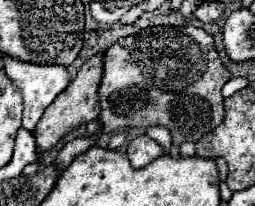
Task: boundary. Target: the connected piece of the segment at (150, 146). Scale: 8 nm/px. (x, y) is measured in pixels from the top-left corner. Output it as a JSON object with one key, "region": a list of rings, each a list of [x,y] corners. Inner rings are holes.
{"region":[[[138,136],[128,146],[128,158],[134,168],[144,168],[146,164],[150,164],[152,160],[156,160],[162,154],[164,154],[162,146],[148,136]]]}

